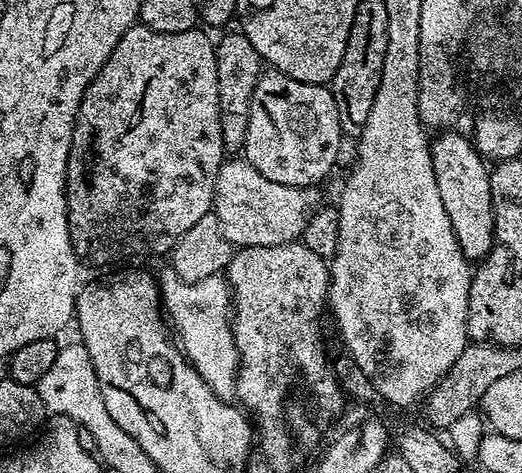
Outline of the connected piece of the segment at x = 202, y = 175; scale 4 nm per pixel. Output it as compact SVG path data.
M136 23L116 43L108 63L80 105L66 168L66 214L74 253L83 262L110 265L129 257L169 254L191 227L211 212L216 175L224 160L216 45L201 28L179 33L152 31Z

